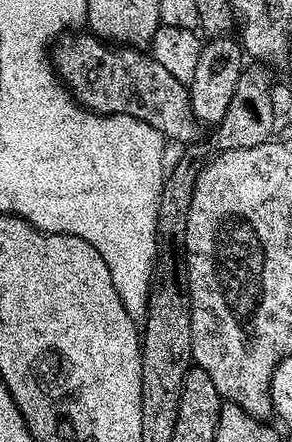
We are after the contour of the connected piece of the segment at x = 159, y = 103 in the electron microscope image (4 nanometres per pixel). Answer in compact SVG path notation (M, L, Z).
M83 33L75 38L63 35L54 42L55 72L59 74L62 84L69 87L71 96L92 113L120 113L141 119L162 133L168 142L194 142L201 123L193 115L190 88L177 80L158 56L139 47L110 49L106 40L92 33Z

